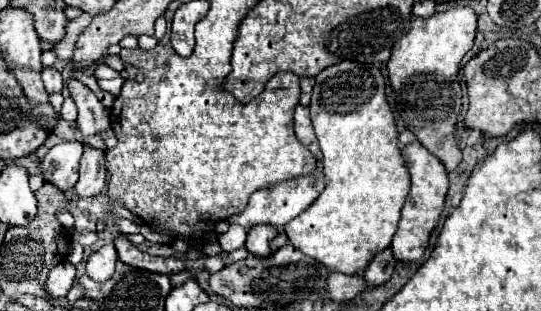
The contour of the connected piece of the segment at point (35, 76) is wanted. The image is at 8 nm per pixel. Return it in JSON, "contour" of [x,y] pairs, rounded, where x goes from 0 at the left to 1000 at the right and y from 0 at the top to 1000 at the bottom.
{"contour":[[[30,219],[30,251],[44,289],[44,302],[63,328],[89,328],[89,296],[81,289],[74,232],[63,232],[55,219]]]}

